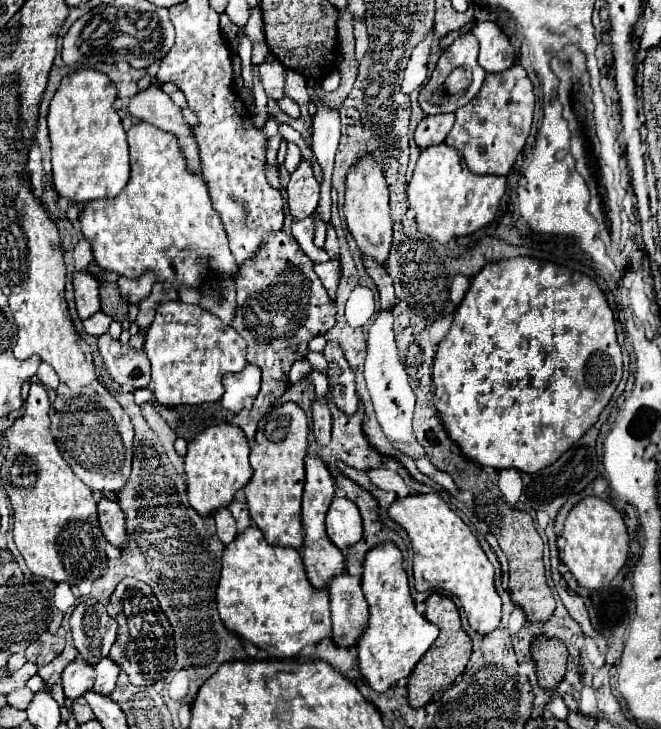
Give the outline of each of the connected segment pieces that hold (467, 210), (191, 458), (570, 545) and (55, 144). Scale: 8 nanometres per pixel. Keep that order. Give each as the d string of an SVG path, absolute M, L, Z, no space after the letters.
M446 143L422 149L414 175L408 183L408 203L416 211L418 229L438 243L452 237L464 237L490 223L498 211L498 203L506 191L506 177L472 175L458 149Z
M232 423L212 425L188 443L188 453L184 457L184 469L188 475L188 501L200 515L210 515L218 507L228 505L234 493L250 481L252 467L248 453L250 445L244 431Z
M584 497L566 517L562 531L566 545L562 561L568 565L576 581L586 589L598 589L614 579L628 559L628 531L622 515L604 499Z
M80 69L66 75L50 101L48 109L48 129L52 141L52 171L54 171L54 189L58 197L68 199L72 205L86 205L96 199L118 195L130 179L130 157L126 133L120 125L120 117L112 107L116 99L114 83L100 71Z

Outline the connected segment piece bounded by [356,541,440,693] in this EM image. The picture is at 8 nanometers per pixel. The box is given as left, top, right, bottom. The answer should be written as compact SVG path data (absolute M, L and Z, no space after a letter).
M390 541L372 547L362 563L362 591L368 603L368 625L356 645L358 667L370 687L378 693L386 691L396 681L408 677L414 665L430 649L430 645L440 633L436 625L432 625L422 613L416 611L416 605L410 597L408 575L402 563L402 551L396 543Z

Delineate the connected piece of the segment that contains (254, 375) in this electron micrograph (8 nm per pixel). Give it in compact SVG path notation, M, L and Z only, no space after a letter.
M246 365L240 373L226 373L222 377L224 395L220 399L220 405L232 413L238 413L242 409L250 409L258 391L260 391L260 371L254 365Z

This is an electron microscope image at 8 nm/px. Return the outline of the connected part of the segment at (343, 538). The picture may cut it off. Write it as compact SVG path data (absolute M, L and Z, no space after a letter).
M336 497L326 515L326 531L340 551L350 549L358 543L358 539L362 539L362 519L358 507L354 507L350 499Z

